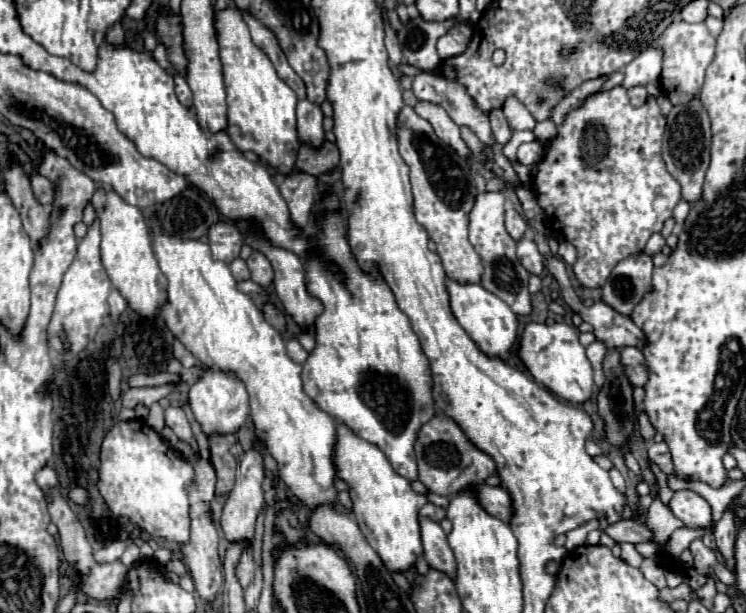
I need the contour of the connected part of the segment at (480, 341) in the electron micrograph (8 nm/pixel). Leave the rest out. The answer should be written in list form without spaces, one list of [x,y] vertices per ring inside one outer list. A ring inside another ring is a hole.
[[[445,278],[445,286],[449,292],[451,312],[457,318],[457,322],[465,328],[465,332],[477,342],[477,346],[485,354],[499,356],[505,360],[513,342],[517,340],[517,316],[513,316],[513,310],[503,300],[487,292],[481,284],[461,284],[453,278]]]

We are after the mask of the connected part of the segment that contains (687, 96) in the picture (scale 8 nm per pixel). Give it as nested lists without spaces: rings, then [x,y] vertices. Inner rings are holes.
[[[675,20],[657,40],[657,46],[663,48],[663,72],[661,72],[661,88],[669,96],[673,104],[683,104],[699,94],[703,86],[703,76],[707,66],[715,56],[715,38],[709,34],[703,22],[687,24]]]

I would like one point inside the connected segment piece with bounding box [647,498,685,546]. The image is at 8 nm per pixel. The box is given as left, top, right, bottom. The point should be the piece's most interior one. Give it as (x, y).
(661, 521)

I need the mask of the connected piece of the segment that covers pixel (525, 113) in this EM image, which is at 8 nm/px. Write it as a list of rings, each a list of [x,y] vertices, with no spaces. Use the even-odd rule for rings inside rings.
[[[507,98],[503,104],[503,112],[507,116],[507,122],[513,130],[533,130],[535,118],[529,114],[529,110],[515,98]]]

